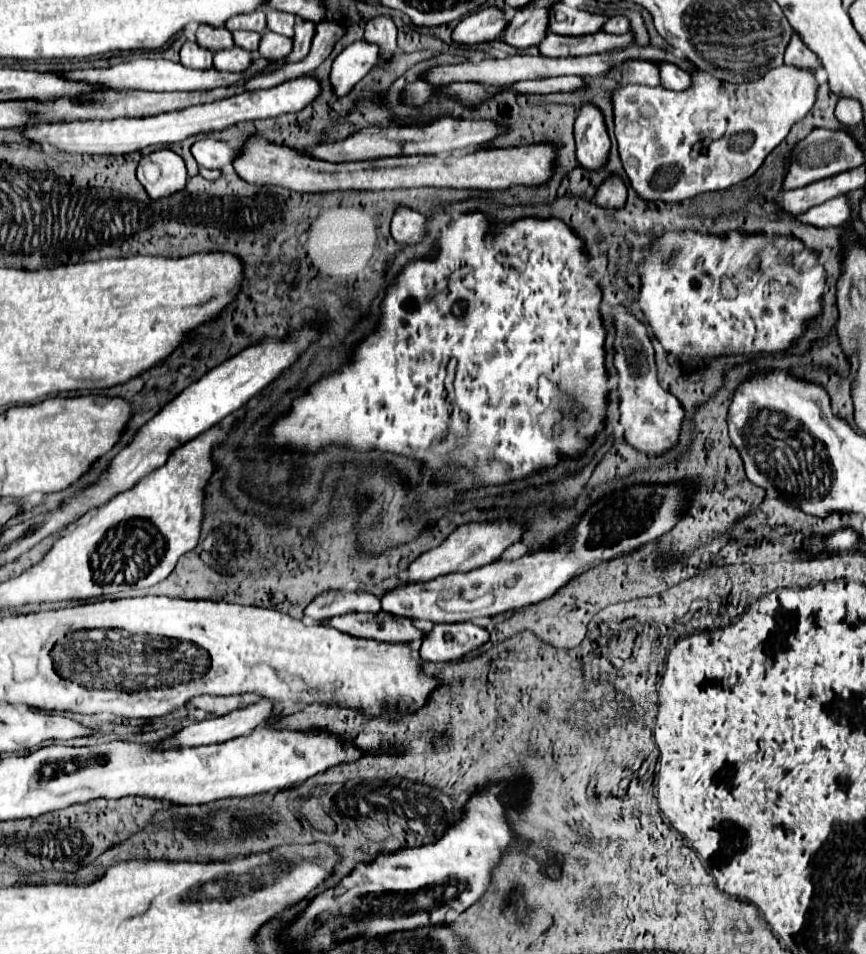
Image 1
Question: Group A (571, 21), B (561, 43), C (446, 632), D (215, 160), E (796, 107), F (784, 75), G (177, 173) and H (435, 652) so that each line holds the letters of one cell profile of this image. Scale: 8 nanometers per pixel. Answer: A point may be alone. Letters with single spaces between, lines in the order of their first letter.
A
B
C H
D
E F
G

